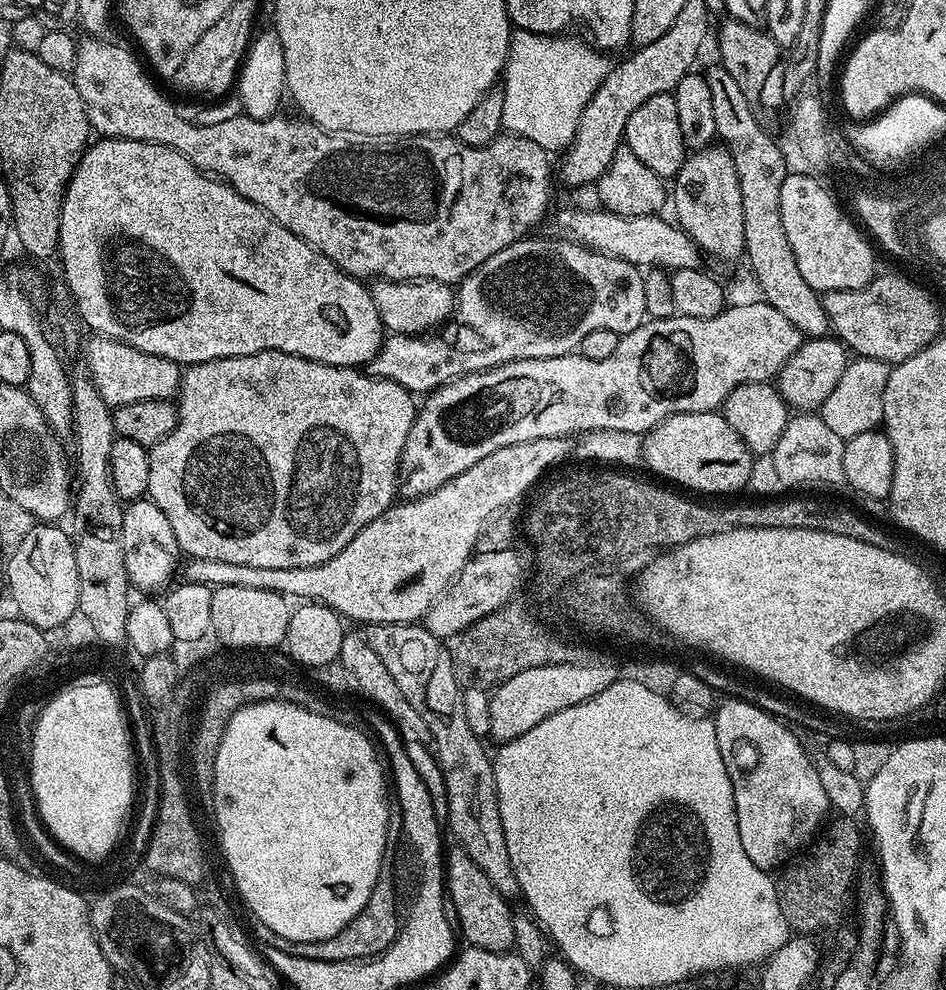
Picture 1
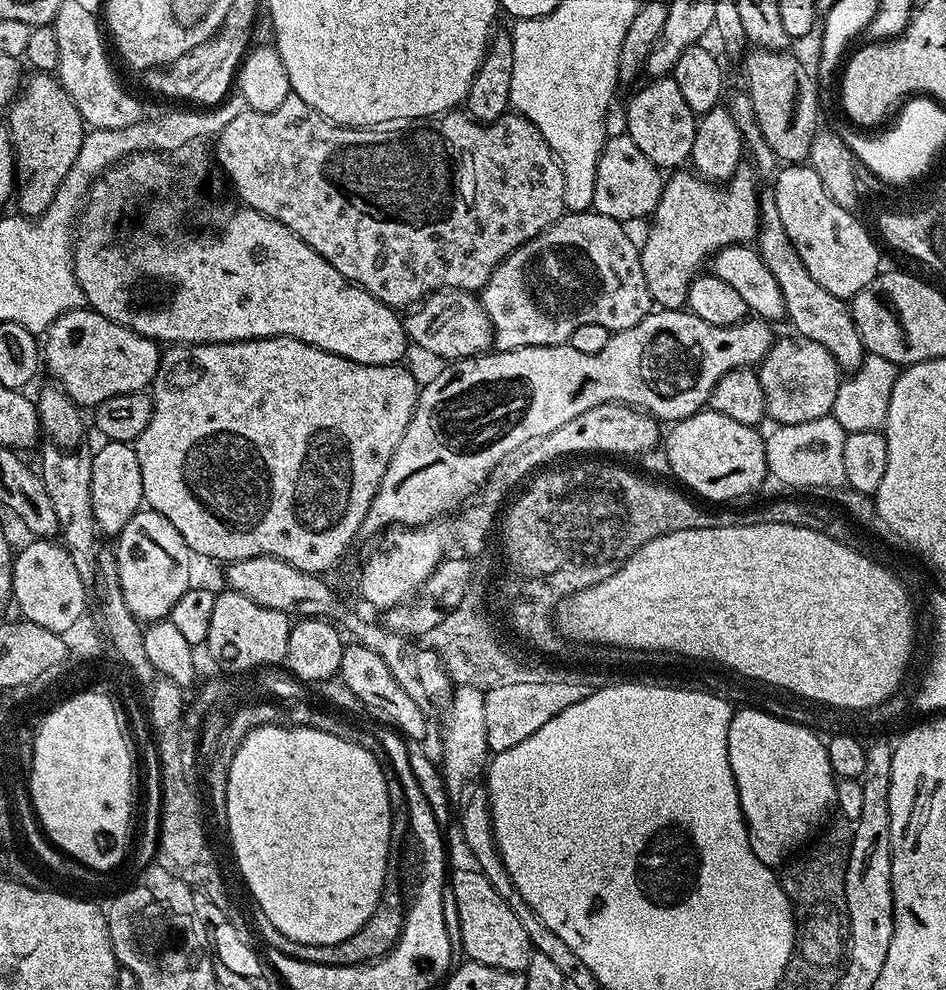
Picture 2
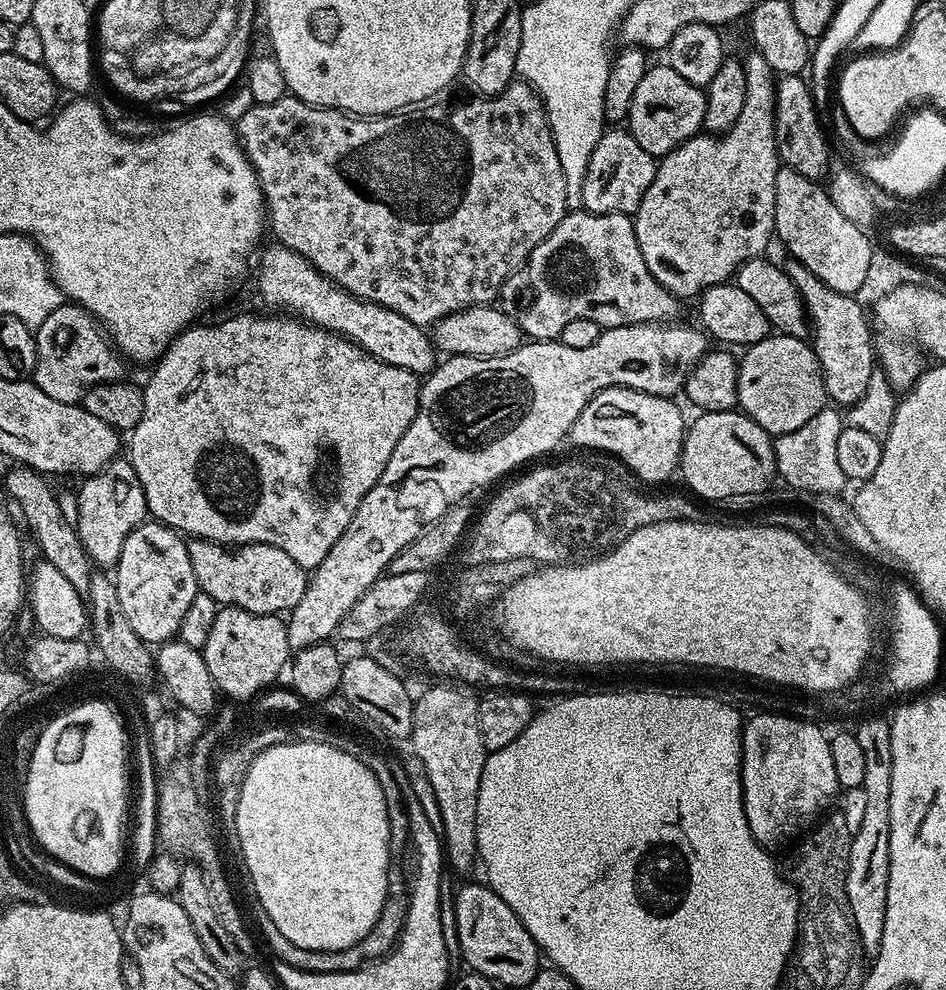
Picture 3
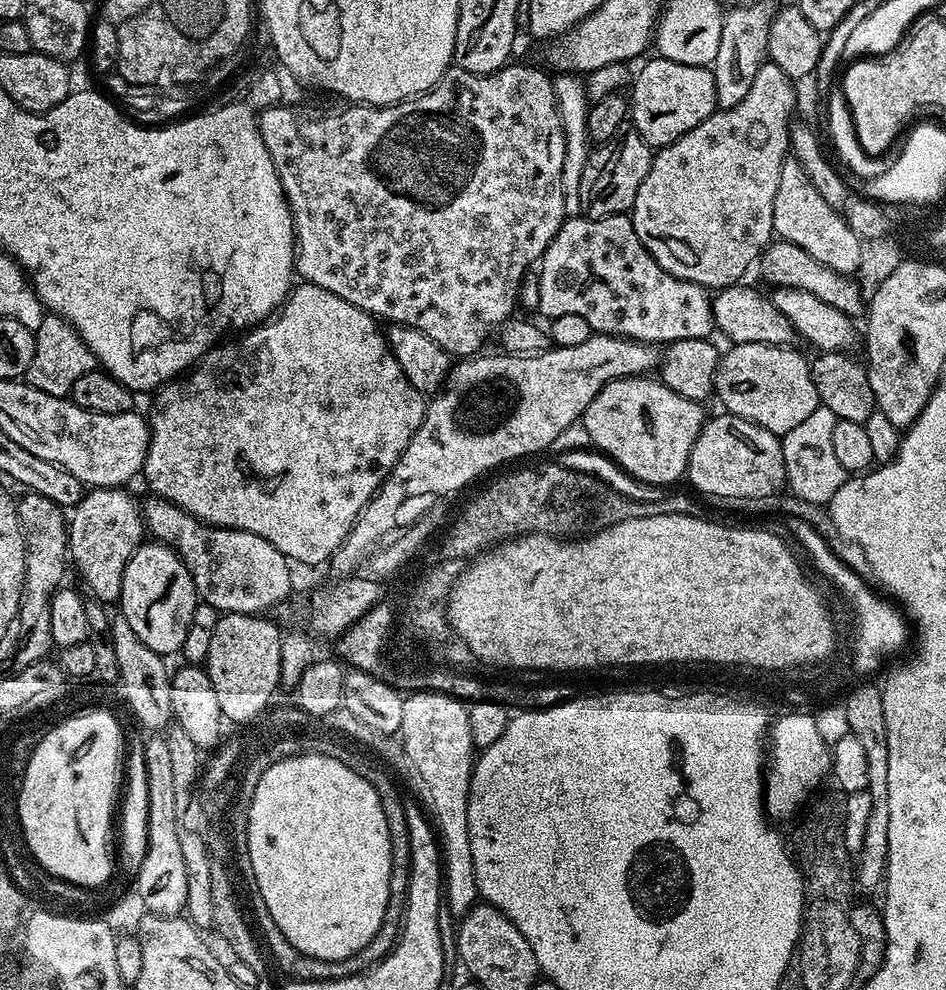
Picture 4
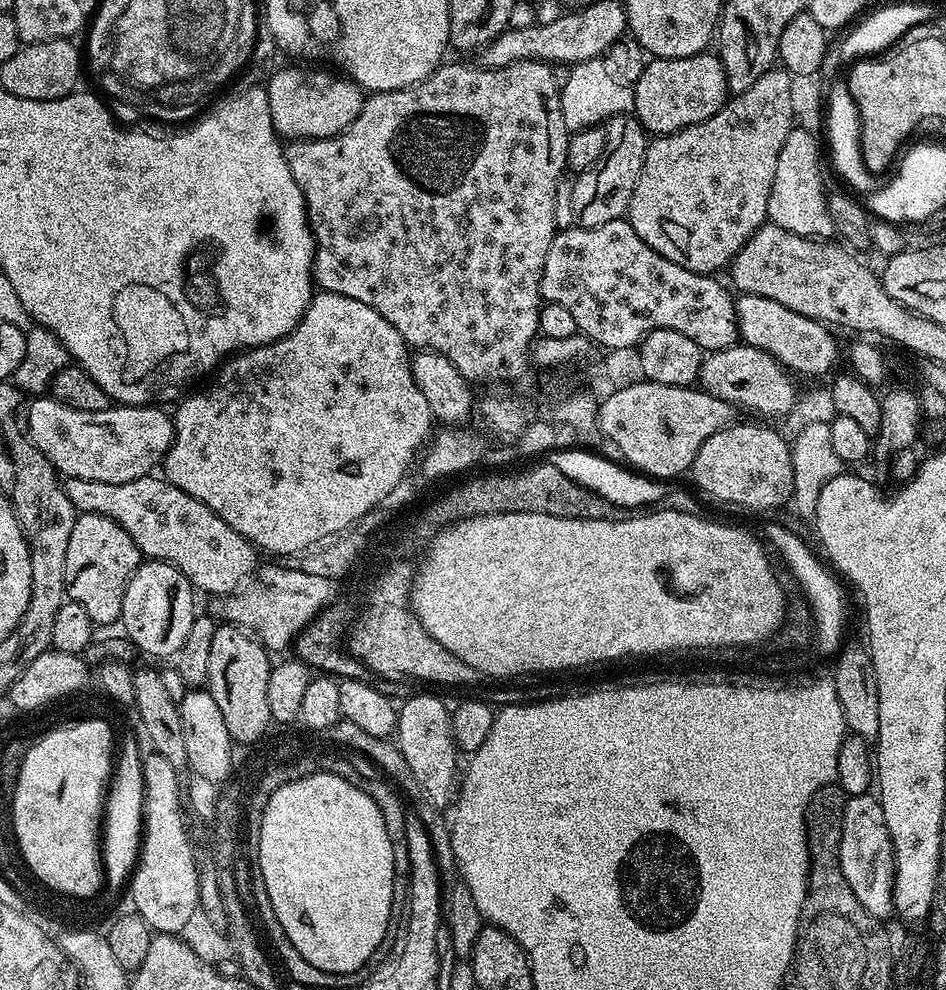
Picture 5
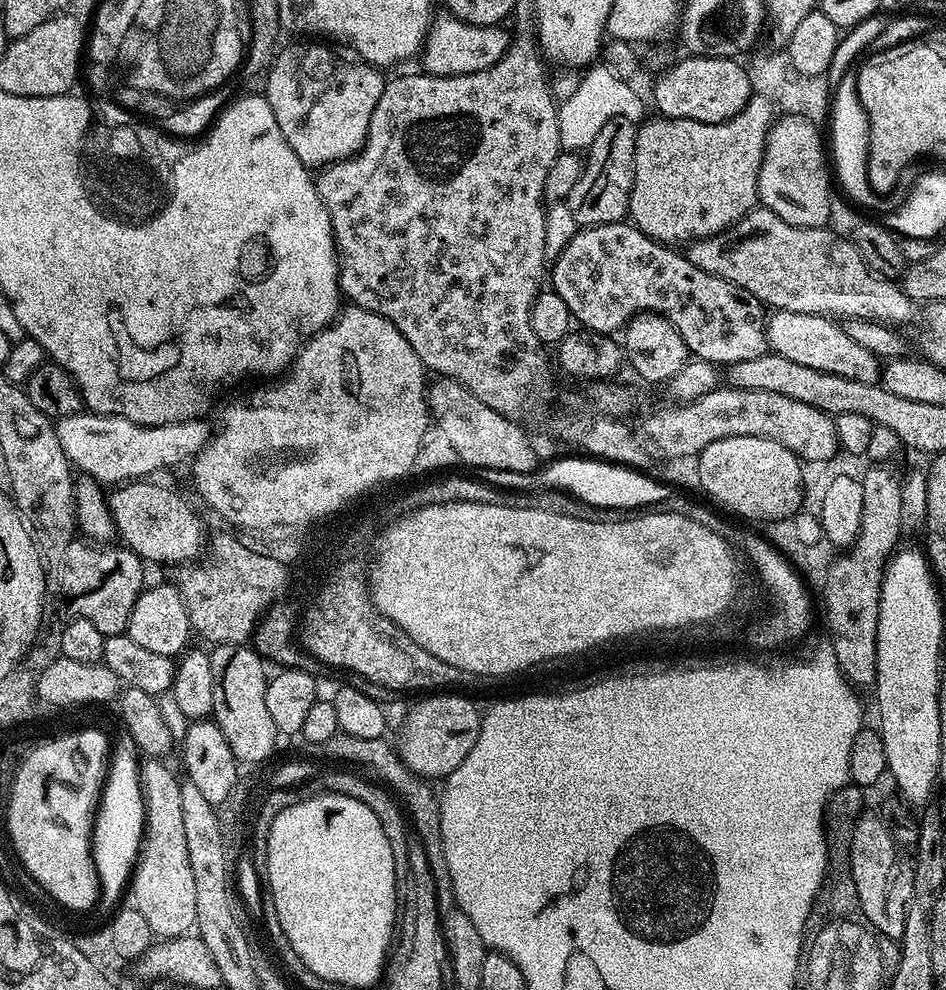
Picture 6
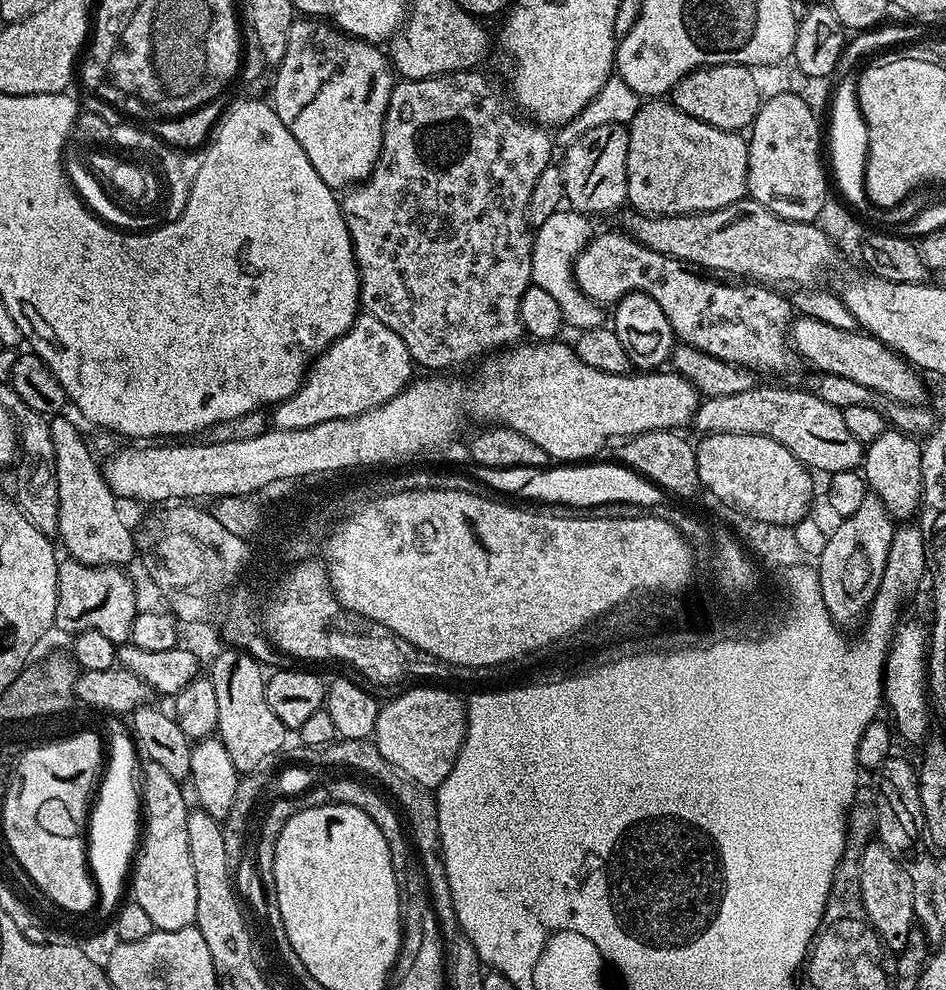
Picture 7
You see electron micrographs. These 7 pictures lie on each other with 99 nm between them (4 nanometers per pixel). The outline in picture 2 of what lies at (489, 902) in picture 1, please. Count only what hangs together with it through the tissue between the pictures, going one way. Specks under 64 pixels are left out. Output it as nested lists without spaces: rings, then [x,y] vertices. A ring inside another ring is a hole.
[[[469,866],[461,872],[451,873],[450,904],[456,907],[454,924],[460,927],[458,940],[464,943],[465,957],[479,964],[494,966],[498,970],[523,973],[528,967],[534,951],[526,930],[522,930],[522,922],[514,915],[514,910],[506,906],[506,902],[486,882],[486,878],[475,867]]]

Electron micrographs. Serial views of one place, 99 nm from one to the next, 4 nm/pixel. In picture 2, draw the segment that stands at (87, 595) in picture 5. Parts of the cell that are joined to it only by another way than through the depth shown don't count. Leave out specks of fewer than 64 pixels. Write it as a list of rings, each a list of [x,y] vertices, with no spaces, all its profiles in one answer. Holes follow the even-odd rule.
[[[110,440],[101,443],[101,448],[98,447],[93,451],[92,454],[92,469],[90,470],[90,502],[92,503],[92,517],[96,519],[97,529],[101,533],[104,532],[109,538],[115,538],[120,535],[121,530],[126,526],[126,522],[130,522],[130,518],[134,518],[136,512],[141,511],[142,505],[144,504],[144,491],[142,490],[142,470],[138,470],[138,454],[136,453],[135,447],[132,444],[123,444],[117,440]]]

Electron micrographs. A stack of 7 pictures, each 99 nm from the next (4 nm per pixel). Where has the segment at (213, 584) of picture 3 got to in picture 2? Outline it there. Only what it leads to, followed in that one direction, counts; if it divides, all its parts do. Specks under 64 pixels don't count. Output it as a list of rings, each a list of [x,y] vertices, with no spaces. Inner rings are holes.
[[[255,556],[245,560],[233,560],[227,565],[227,587],[234,592],[246,594],[258,606],[266,606],[270,610],[287,612],[292,618],[319,618],[339,626],[357,644],[366,646],[366,650],[374,650],[386,666],[390,666],[390,674],[418,702],[418,706],[426,714],[431,713],[431,708],[443,710],[452,700],[454,685],[440,661],[439,655],[432,649],[424,647],[415,639],[403,636],[398,632],[391,632],[383,623],[375,624],[356,612],[351,612],[342,601],[336,597],[336,592],[324,581],[320,574],[303,572],[290,562],[279,560],[273,556]]]

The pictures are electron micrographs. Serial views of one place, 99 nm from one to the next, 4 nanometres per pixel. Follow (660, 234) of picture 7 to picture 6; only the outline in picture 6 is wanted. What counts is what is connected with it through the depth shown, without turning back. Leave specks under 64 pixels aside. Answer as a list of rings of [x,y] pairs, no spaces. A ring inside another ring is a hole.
[[[757,206],[737,220],[731,228],[717,232],[715,236],[696,238],[687,245],[688,261],[710,274],[729,280],[742,290],[754,294],[769,309],[786,312],[805,312],[844,320],[878,320],[893,326],[901,326],[912,316],[913,300],[904,293],[895,279],[877,276],[858,254],[851,239],[839,236],[831,228],[807,228],[794,226],[769,208]]]

